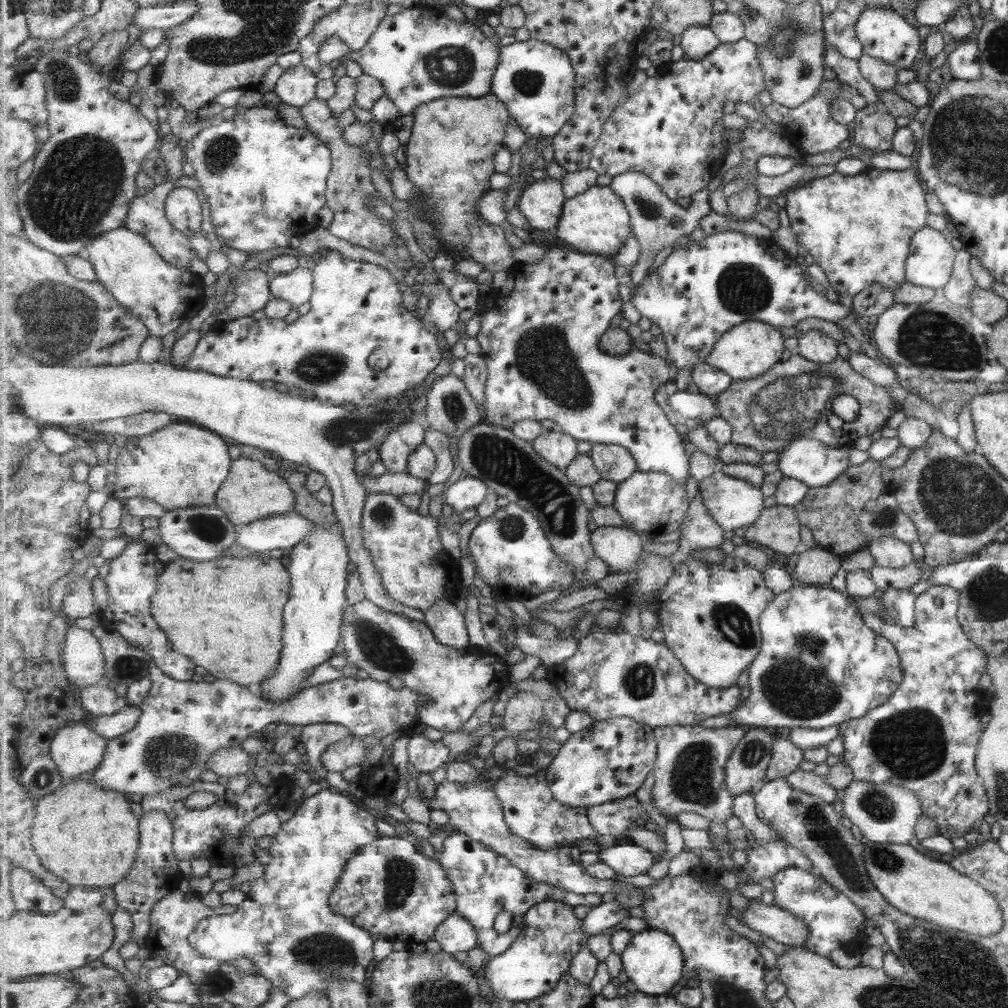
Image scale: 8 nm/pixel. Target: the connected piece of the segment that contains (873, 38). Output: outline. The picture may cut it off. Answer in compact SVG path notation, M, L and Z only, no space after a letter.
M867 7L863 9L855 21L854 30L857 40L862 44L862 54L880 58L891 66L907 69L913 58L919 54L919 35L911 24L905 22L894 9L883 7Z

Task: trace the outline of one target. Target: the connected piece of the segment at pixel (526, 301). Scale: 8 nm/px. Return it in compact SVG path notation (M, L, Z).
M552 248L546 251L545 256L530 265L522 265L520 271L517 272L517 280L515 280L515 288L507 296L503 294L493 293L492 290L485 294L480 300L480 312L482 312L481 334L476 336L476 340L480 343L481 354L485 357L488 364L488 381L486 384L486 399L483 404L484 422L491 425L501 426L503 428L512 429L517 423L523 420L550 420L556 424L557 429L561 429L563 433L570 434L575 440L586 440L593 444L609 444L621 445L628 448L636 458L638 470L641 472L664 472L669 476L678 480L682 485L687 482L689 476L689 459L688 452L685 452L685 446L688 442L685 434L679 434L675 427L669 422L665 410L657 404L655 394L657 390L672 382L671 368L661 356L633 348L630 353L613 356L603 352L600 347L600 340L606 333L611 324L611 320L620 312L623 306L623 300L619 296L619 284L615 276L615 265L603 255L592 255L591 253L581 253L579 251L571 252L561 250L561 248Z

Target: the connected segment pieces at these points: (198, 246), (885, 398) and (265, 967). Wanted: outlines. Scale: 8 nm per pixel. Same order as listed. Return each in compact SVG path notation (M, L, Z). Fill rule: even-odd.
M184 177L177 181L176 184L172 181L168 181L148 191L143 191L139 194L138 198L134 200L134 203L131 204L131 212L130 215L127 216L124 226L145 235L147 240L158 249L162 257L173 264L175 268L188 270L189 266L191 266L191 262L193 262L195 258L199 258L201 261L205 262L211 252L221 252L221 250L225 248L225 242L223 244L222 238L215 230L213 218L211 218L211 204L209 204L209 200L203 191L199 180L195 180L193 177ZM181 186L193 189L197 196L199 196L201 204L203 204L204 223L202 232L198 232L193 236L187 236L178 228L173 228L171 222L169 222L169 218L167 218L167 214L165 214L165 200L167 200L167 196L171 194L173 188L181 188Z
M793 353L787 360L776 364L767 374L758 376L751 380L733 381L730 387L715 397L719 405L719 414L724 420L731 423L734 430L732 441L742 444L761 453L779 452L782 453L789 444L802 438L815 439L829 448L842 448L850 446L856 438L869 435L887 420L900 411L889 395L889 385L878 385L874 381L867 380L850 367L849 361L839 357L831 363L816 363L807 360L806 357ZM840 394L848 394L857 400L859 411L857 418L852 422L844 422L835 430L827 425L827 416L831 413L829 408L834 397Z
M326 786L303 800L294 815L271 837L271 860L265 866L264 875L251 881L248 899L239 904L238 910L233 913L204 918L189 937L192 947L204 957L219 961L228 962L243 957L253 960L261 974L288 994L293 1002L312 992L327 994L328 982L332 978L346 978L363 984L367 981L367 968L375 958L375 938L367 929L355 924L351 917L331 909L330 896L351 858L381 837L375 826L378 819L374 812L348 793Z

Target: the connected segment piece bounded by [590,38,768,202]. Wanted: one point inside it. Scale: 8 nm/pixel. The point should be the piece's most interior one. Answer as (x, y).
(671, 129)

